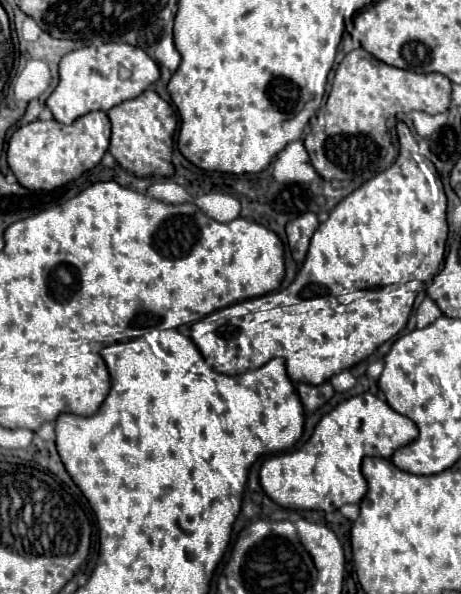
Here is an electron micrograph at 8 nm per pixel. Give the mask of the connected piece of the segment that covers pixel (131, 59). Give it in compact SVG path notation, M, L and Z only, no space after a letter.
M107 42L101 46L85 46L65 54L59 62L59 84L47 98L47 108L61 124L93 110L111 110L113 106L137 98L159 78L159 66L137 46Z

